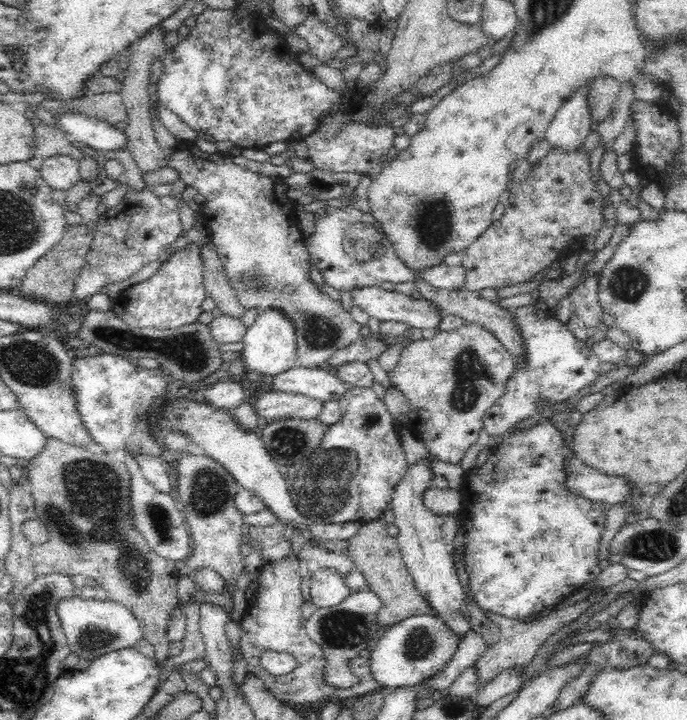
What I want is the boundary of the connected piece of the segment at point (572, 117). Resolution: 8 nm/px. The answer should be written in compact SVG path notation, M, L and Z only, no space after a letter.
M591 83L574 90L574 94L562 104L552 122L548 124L545 138L556 150L574 152L584 141L592 121L587 105L587 94Z

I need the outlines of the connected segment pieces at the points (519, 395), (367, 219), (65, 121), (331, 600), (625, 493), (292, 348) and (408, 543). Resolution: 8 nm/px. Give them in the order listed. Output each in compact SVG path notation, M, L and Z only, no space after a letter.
M536 305L518 307L511 312L523 338L524 352L515 357L515 369L507 380L505 391L485 412L482 423L490 436L504 437L514 432L518 422L537 418L540 400L562 405L582 388L590 386L600 373L601 360L584 341L574 337L567 325L554 317L536 317Z
M333 208L330 214L316 220L314 232L307 237L307 251L310 263L320 270L325 284L332 288L346 289L374 287L382 282L416 282L421 278L428 285L442 290L462 290L465 279L465 268L438 266L414 271L407 267L396 254L393 243L383 234L379 223L370 212L364 213L350 208Z
M67 112L56 115L57 127L71 139L94 150L116 150L127 146L125 133L114 125L82 114Z
M320 568L310 576L311 602L317 608L336 606L346 600L350 593L350 589L343 581L343 576L334 569Z
M582 461L566 462L564 487L586 500L615 505L626 502L630 493L630 481L625 476L608 476L596 468L588 467Z
M267 308L260 311L253 324L247 328L242 344L244 346L240 358L247 367L246 370L252 370L248 372L248 376L254 376L254 380L259 375L274 376L298 366L296 327L280 309Z
M429 454L428 459L419 461L406 470L394 490L389 517L399 528L396 540L417 591L428 601L433 615L462 639L471 626L468 619L460 613L460 608L465 604L465 596L455 567L455 538L460 531L457 525L458 515L438 515L424 506L424 492L432 488L432 460L438 459Z

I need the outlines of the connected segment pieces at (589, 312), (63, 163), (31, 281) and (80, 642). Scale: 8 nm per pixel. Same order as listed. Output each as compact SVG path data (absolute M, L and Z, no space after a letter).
M596 273L586 275L571 294L573 312L585 325L596 327L602 322L603 310L599 303L599 279Z
M56 155L45 158L40 168L40 174L53 190L70 190L82 181L80 161L70 155Z
M82 223L67 225L62 238L52 245L29 269L16 293L33 301L42 301L54 305L68 302L74 294L74 280L86 265L86 254L90 250L92 232Z
M78 595L59 600L55 611L58 613L71 652L77 654L80 659L92 662L107 652L135 647L143 638L143 630L138 619L129 608L113 600L88 600Z

